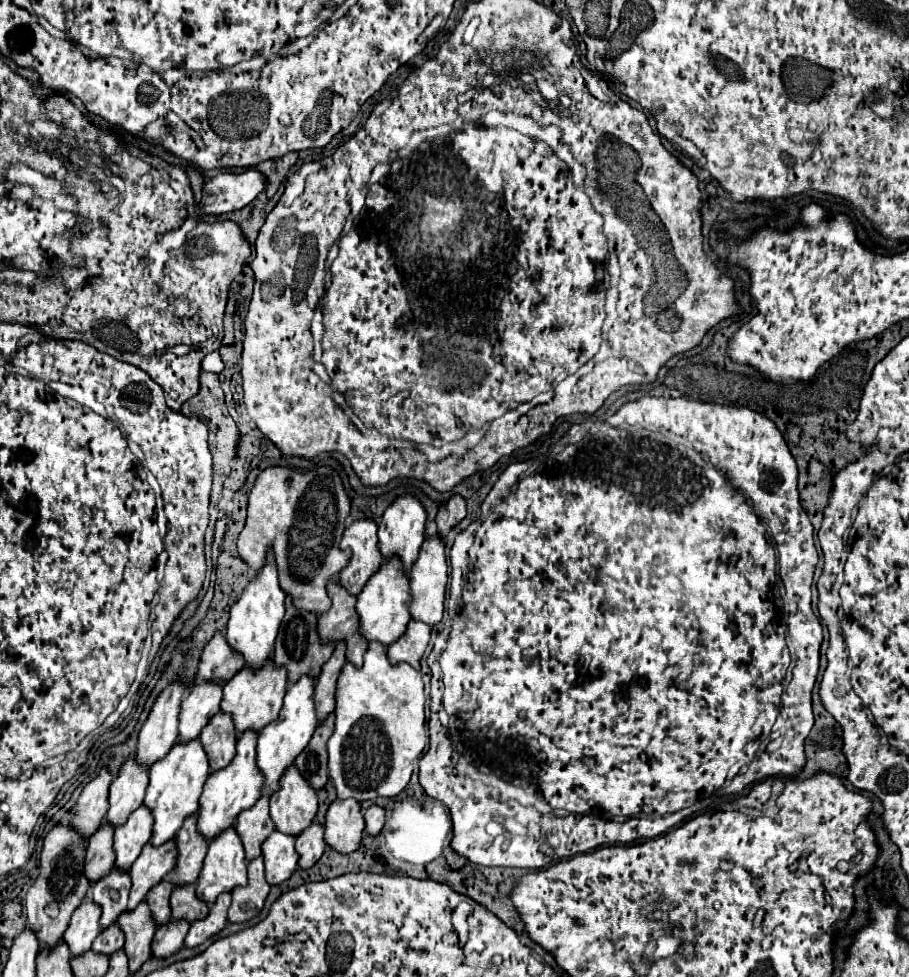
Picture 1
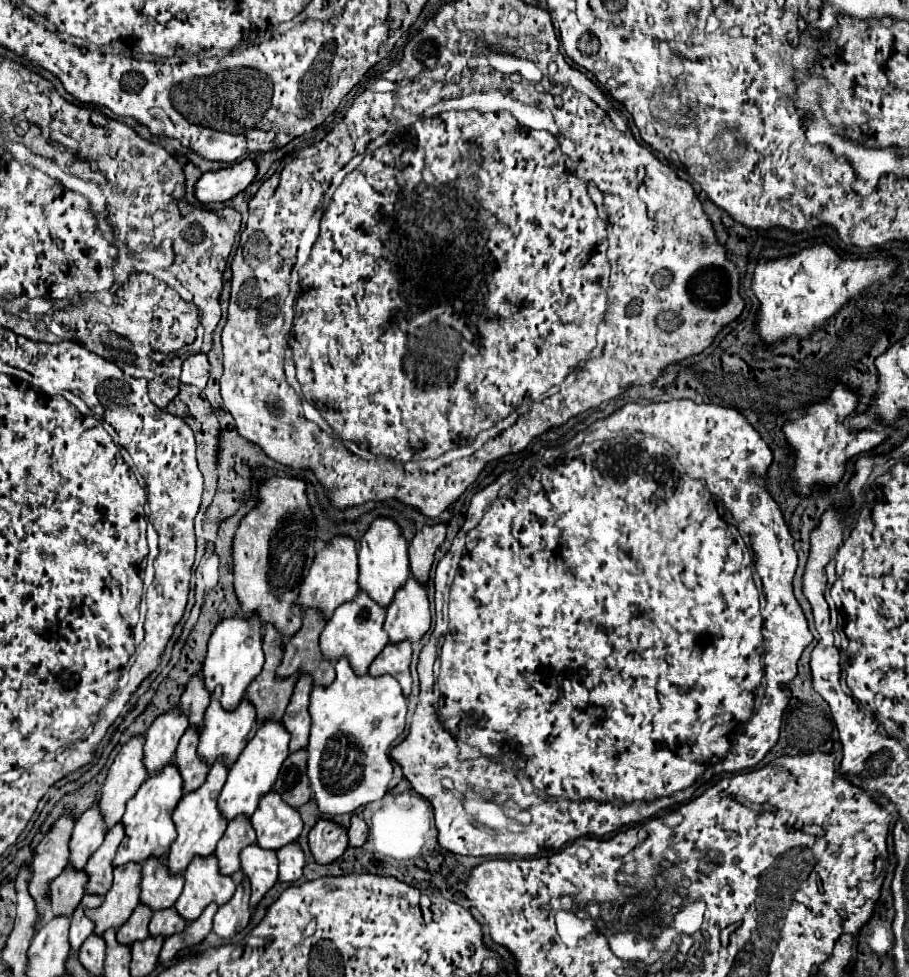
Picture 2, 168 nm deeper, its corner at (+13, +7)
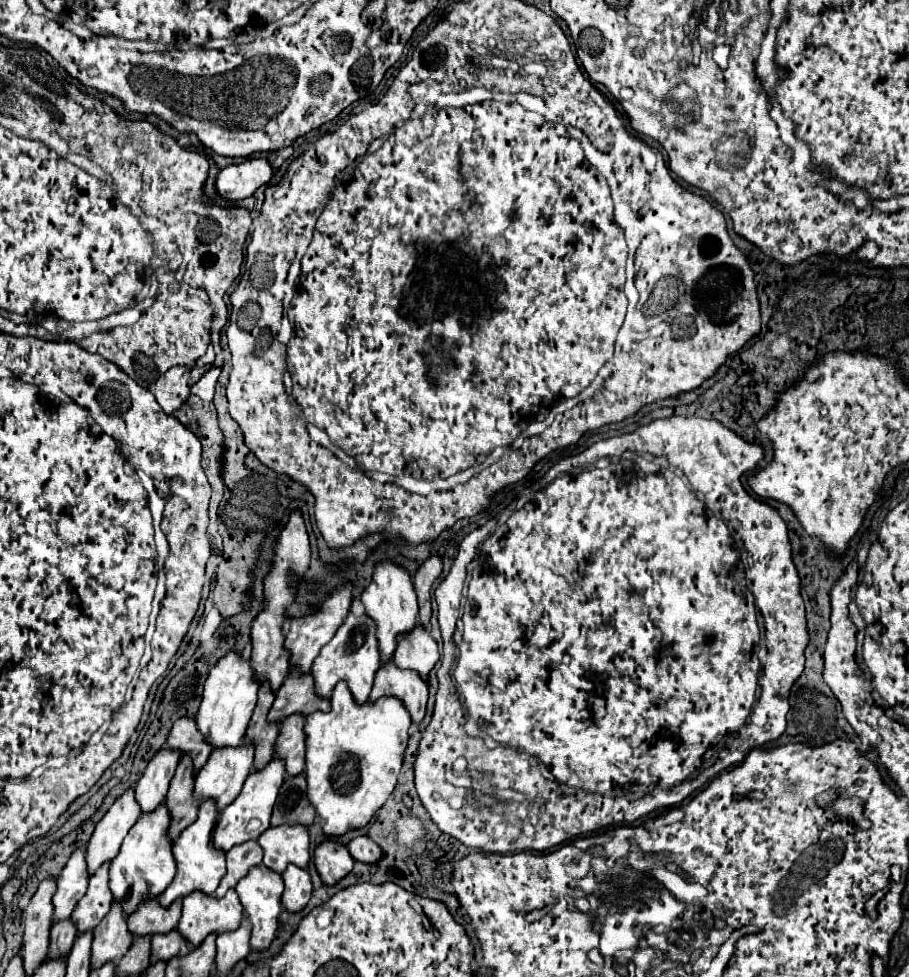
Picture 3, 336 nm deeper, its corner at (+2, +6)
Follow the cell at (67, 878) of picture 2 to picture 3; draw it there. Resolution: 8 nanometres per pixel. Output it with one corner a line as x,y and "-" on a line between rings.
70,919
66,923
52,925
50,945
48,945
48,959
66,957
72,949
74,939
76,939
76,931
74,931
74,923
70,923

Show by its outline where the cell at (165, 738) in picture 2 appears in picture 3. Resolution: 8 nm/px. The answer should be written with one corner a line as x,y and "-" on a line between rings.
166,747
160,749
152,757
144,775
140,777
140,781
134,787
136,803
140,805
142,813
152,813
158,805
164,803
168,783
174,777
178,761
180,761
178,755
170,755
170,751
166,751

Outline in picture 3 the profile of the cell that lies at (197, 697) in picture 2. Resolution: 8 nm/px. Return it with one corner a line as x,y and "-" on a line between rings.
178,719
166,739
166,747
172,751
180,751
180,755
190,755
192,765
194,765
194,775
198,775
198,771
204,767
204,763
210,757
210,749
206,747
206,743
202,743
200,739
202,735
198,735
196,723
194,719

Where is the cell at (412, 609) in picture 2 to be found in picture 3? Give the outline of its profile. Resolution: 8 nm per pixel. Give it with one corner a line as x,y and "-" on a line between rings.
416,625
414,631
410,631
406,639
402,639
392,661
400,669
416,671
422,677
422,681
428,683
428,673
434,669
438,659
440,659
438,645
430,637
430,631
428,629
422,631
422,627

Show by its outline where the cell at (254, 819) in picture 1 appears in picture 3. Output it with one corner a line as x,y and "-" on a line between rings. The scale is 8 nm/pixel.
250,841
250,843
242,843
238,847
232,847
228,853
226,853
226,875
222,877
214,897
216,899
222,899
226,895
228,889
236,887
236,883
248,875
250,867
256,867
256,865
262,865
262,847
258,847
256,841

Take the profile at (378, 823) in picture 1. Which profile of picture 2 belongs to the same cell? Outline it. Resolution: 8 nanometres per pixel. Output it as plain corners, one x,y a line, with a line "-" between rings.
357,814
351,816
351,826
349,826
349,846
363,846
369,834
369,826
365,824
365,820

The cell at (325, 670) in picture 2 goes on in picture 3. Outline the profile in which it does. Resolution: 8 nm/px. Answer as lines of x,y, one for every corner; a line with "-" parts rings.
310,673
302,675
302,679
290,679
288,675
274,699
274,705
268,713
268,721
280,723
282,719
294,713
306,717
314,711
328,711
328,709
330,709
330,701
318,699
318,695
314,695
314,679
310,679

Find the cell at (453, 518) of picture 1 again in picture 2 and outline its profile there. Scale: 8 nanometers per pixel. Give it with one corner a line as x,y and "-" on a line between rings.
437,522
433,526
423,526
409,542
411,574
421,582
427,582
429,578
429,568
433,564
435,550
445,540
445,532
447,532
447,524

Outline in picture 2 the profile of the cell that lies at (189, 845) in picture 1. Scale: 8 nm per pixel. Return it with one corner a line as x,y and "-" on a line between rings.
151,856
143,862
141,902
153,910
173,906
183,890
183,874
171,874
167,856

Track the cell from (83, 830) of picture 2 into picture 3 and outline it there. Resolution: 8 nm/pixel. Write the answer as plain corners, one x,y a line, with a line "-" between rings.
76,849
56,881
58,889
52,897
52,905
54,905
52,923
70,919
76,903
86,893
88,879
86,879
86,859
84,857
86,857
84,849

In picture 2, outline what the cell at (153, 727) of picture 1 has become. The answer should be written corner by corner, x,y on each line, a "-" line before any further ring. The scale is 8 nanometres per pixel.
143,734
131,736
129,742
121,746
119,754
115,756
109,768
109,774
99,798
107,828
111,828
115,822
121,820
125,802
147,780
147,770
143,764
143,758
145,758
143,746
145,746

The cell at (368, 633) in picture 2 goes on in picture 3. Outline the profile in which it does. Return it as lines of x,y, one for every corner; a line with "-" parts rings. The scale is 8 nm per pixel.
350,613
346,617
346,621
342,623
342,627
332,637
332,641
326,643
326,647
322,647
320,655
314,659
310,673
314,677
314,689
316,689
318,697
322,697
322,699
330,697
334,685
338,681
346,681
354,701
358,705
364,705
368,701
378,667
380,667
380,659
378,659
378,641
376,641
376,633
374,633
374,621
370,621
368,615
354,617

